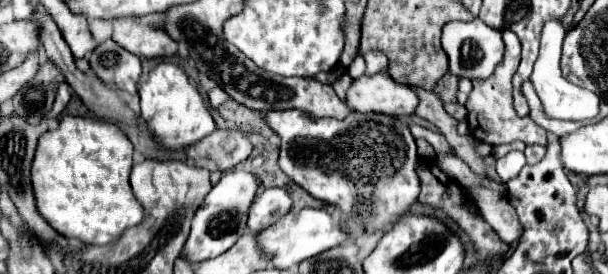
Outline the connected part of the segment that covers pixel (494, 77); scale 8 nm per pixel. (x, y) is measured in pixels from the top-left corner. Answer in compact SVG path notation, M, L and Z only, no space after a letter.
M503 30L503 42L505 42L505 54L503 60L499 62L499 66L495 68L495 72L489 78L477 80L473 78L473 90L469 96L467 106L467 124L469 124L469 134L475 140L481 142L489 142L491 146L499 146L499 144L507 144L507 142L515 142L521 140L527 146L529 144L539 144L545 146L547 144L547 132L541 130L541 126L537 126L531 118L521 118L515 108L513 108L513 96L511 96L511 78L517 72L519 60L521 60L521 44L519 38L511 32L511 30Z

